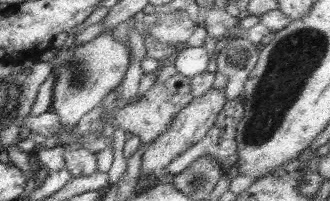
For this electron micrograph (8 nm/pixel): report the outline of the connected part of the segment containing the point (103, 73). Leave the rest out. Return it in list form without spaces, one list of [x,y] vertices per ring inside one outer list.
[[[103,32],[91,41],[68,50],[51,52],[48,49],[36,60],[52,64],[55,82],[50,110],[59,114],[63,129],[71,129],[88,111],[101,105],[103,99],[121,83],[131,61],[131,54],[128,43],[116,41],[111,33]]]

